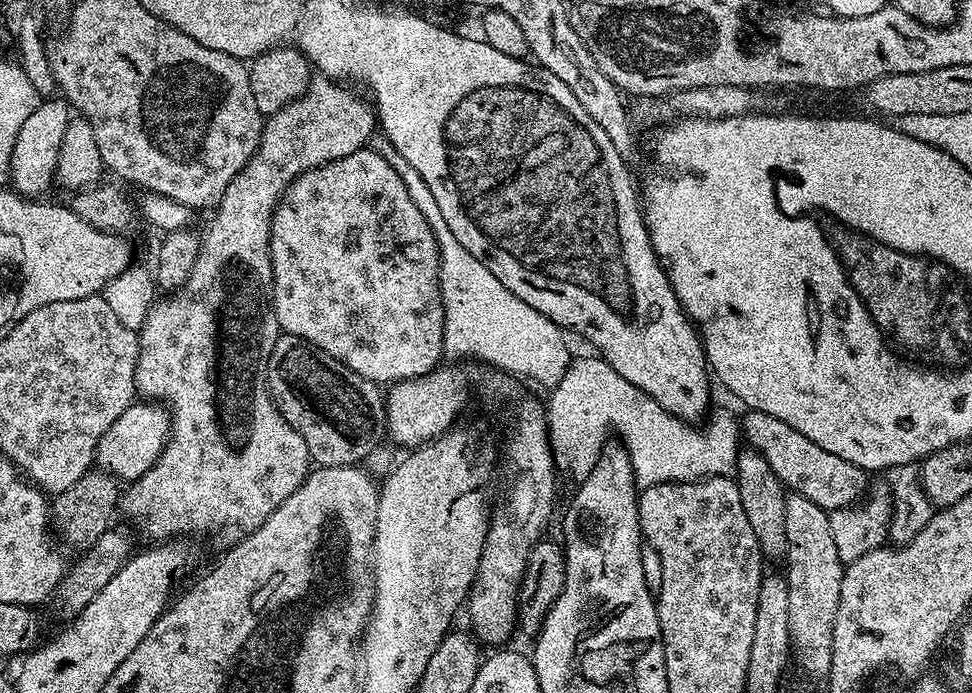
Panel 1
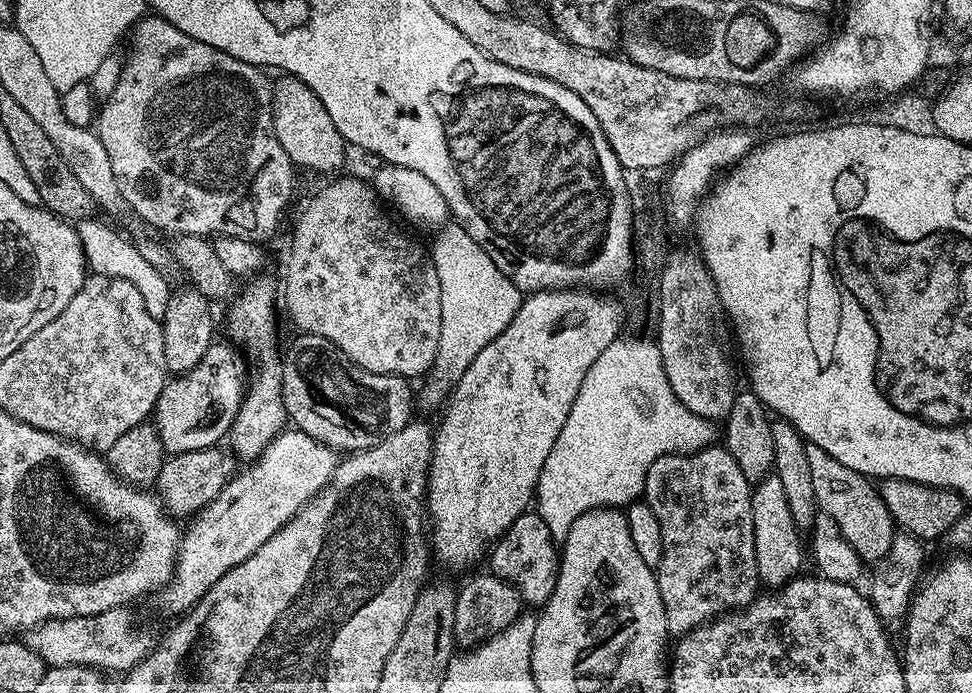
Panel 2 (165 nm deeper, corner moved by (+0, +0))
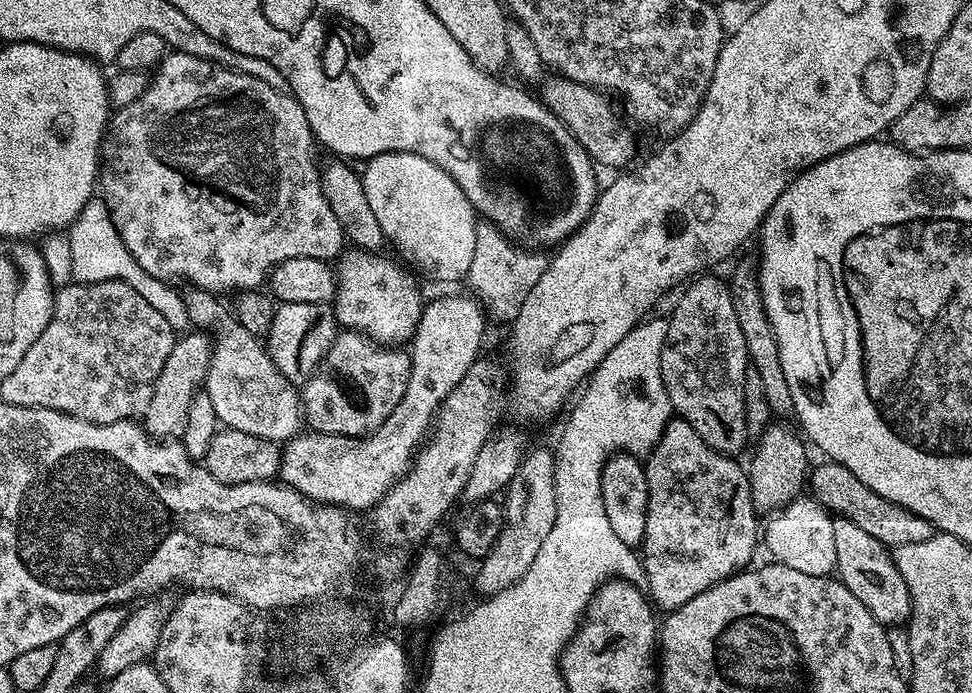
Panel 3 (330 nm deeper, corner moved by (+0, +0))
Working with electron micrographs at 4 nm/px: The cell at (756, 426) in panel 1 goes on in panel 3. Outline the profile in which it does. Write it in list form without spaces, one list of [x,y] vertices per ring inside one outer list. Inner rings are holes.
[[[834,519],[835,575],[844,583],[846,590],[874,614],[874,618],[885,626],[907,625],[912,615],[912,599],[906,586],[906,578],[898,574],[898,566],[892,561],[892,552],[878,538],[866,534],[849,520]]]

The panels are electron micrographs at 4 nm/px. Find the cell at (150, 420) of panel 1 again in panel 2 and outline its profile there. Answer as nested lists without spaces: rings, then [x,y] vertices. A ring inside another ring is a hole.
[[[212,343],[194,370],[173,375],[165,384],[154,413],[154,427],[165,453],[217,447],[232,428],[246,387],[246,361],[231,343],[223,343]]]

